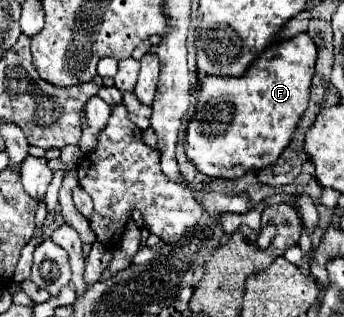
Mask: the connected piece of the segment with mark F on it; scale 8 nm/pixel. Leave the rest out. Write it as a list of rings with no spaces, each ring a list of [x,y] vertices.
[[[299,33],[291,39],[277,41],[269,45],[259,59],[245,71],[241,77],[219,77],[205,75],[199,87],[199,101],[195,107],[195,115],[187,127],[185,153],[189,161],[207,177],[225,177],[235,179],[247,171],[259,171],[267,165],[273,165],[279,155],[289,145],[295,127],[307,109],[309,103],[309,87],[315,73],[317,61],[317,45],[307,33]]]

